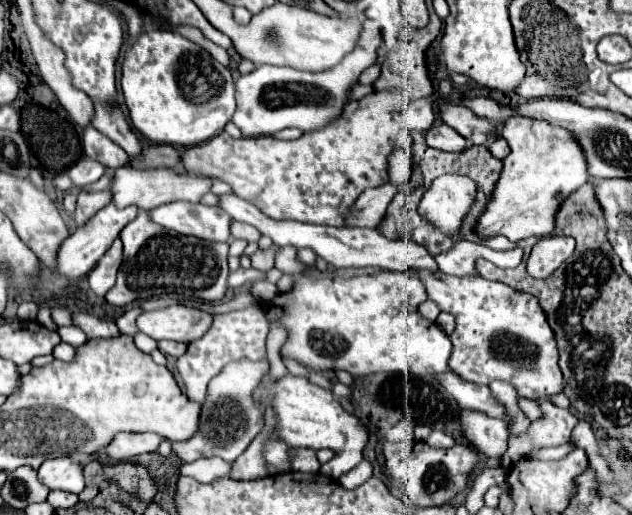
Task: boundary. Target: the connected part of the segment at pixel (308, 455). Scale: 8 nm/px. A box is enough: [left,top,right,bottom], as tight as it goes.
[293,447,319,473]

